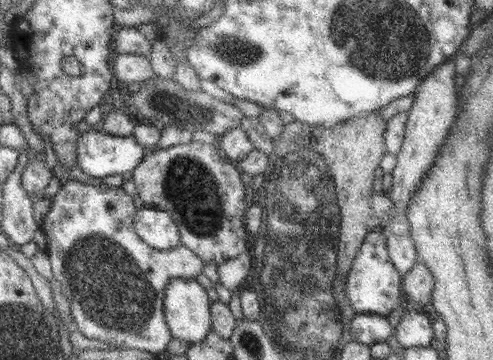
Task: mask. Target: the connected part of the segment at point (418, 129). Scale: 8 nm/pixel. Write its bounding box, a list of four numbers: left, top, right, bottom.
[385,59,458,215]

